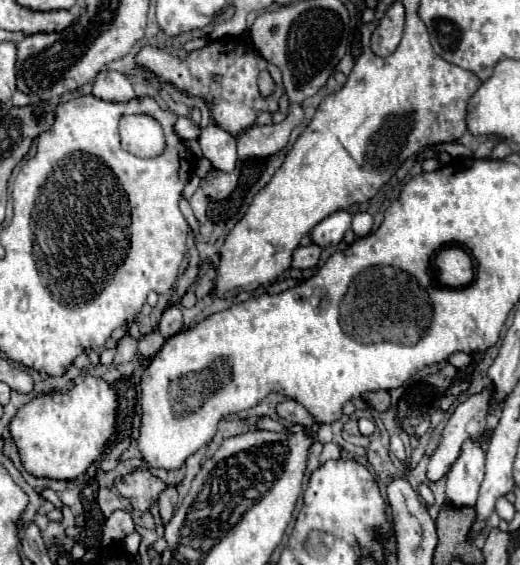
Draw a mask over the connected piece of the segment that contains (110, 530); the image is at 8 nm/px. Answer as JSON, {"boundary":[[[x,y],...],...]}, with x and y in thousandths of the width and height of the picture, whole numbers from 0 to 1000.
{"boundary":[[[221,903],[198,935],[198,963],[213,963],[213,959],[229,959],[240,949],[248,949],[256,942],[256,920],[252,910],[240,903]]]}

